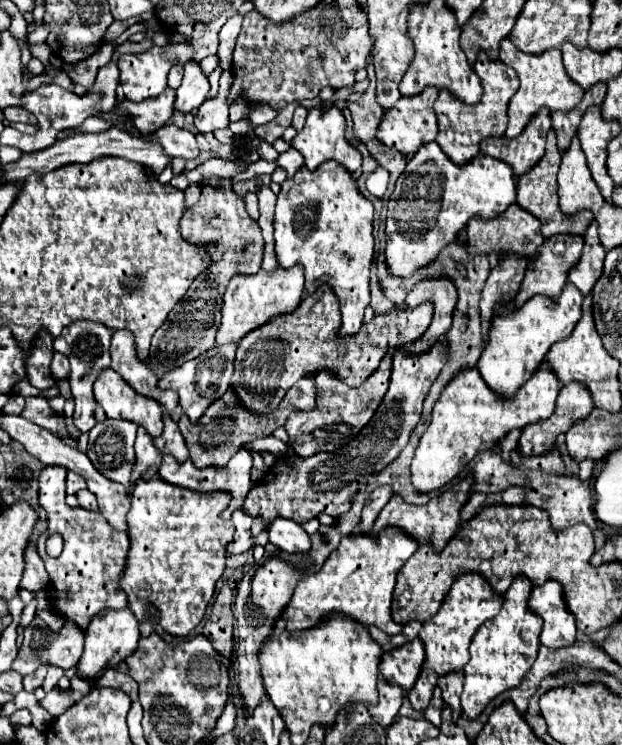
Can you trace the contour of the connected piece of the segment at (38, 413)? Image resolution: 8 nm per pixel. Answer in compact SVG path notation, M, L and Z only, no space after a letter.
M27 396L25 398L25 410L21 412L21 416L27 418L29 422L33 422L33 424L39 424L41 428L51 430L59 438L69 436L67 430L65 430L63 418L55 416L55 412L51 410L45 396Z

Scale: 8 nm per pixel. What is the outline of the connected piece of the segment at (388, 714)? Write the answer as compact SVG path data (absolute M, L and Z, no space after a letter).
M379 678L377 690L379 690L379 702L371 704L367 708L369 708L369 714L375 718L375 722L379 722L381 726L387 728L391 722L395 722L395 716L401 708L403 690L395 688L395 684L387 684L387 680L383 680L383 678Z

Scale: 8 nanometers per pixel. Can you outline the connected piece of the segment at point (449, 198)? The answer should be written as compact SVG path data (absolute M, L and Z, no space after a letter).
M437 142L423 144L419 152L407 162L405 172L397 178L395 190L387 204L387 246L385 246L385 262L395 276L411 276L417 268L427 266L439 250L455 240L455 236L467 226L473 216L495 218L509 204L515 202L515 172L509 164L495 160L493 156L479 154L475 160L469 160L463 166L457 166L447 158L447 154L439 148Z

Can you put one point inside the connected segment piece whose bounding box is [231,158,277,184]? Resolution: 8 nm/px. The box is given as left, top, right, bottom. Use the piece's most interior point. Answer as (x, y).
(261, 166)

